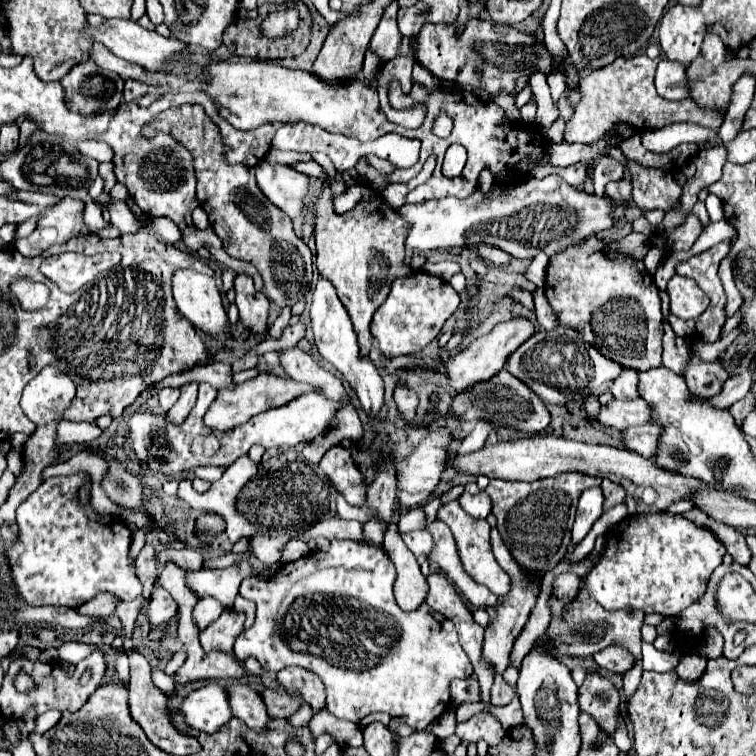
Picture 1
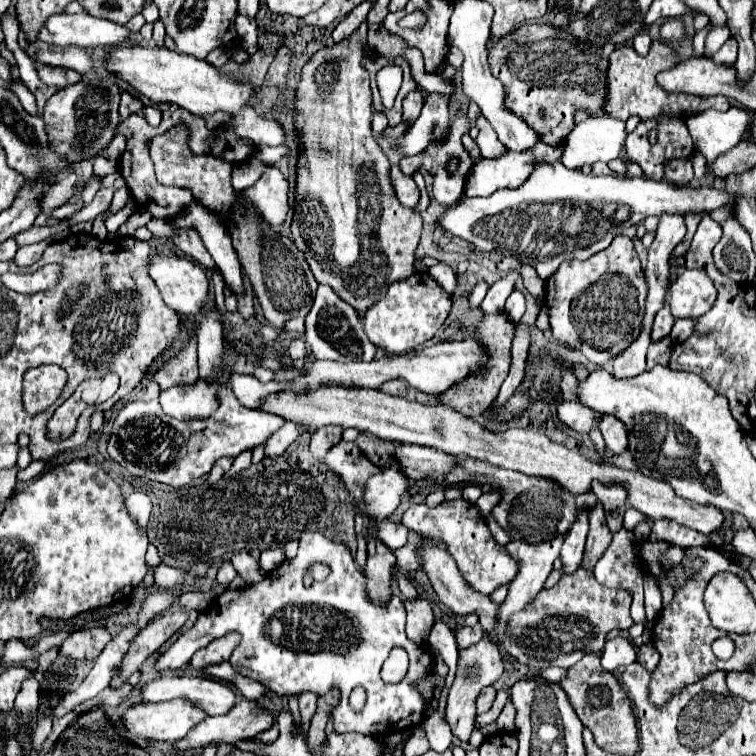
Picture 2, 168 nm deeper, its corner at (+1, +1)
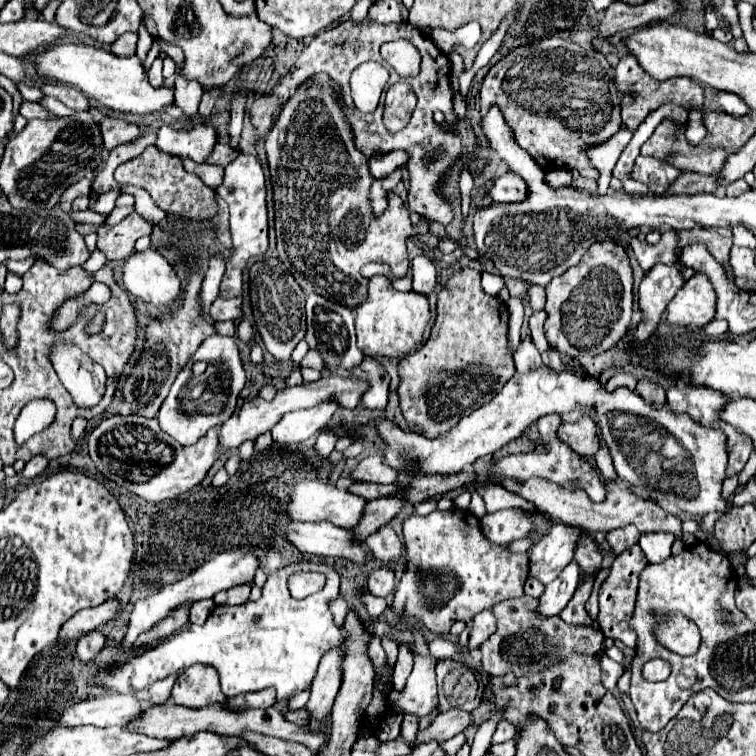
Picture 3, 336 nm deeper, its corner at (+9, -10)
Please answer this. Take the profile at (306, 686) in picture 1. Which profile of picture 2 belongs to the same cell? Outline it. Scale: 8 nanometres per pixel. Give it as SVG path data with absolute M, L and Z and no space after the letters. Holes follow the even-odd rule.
M304 691L298 695L298 705L300 705L300 725L306 729L318 709L318 697L316 693L310 693L310 691Z

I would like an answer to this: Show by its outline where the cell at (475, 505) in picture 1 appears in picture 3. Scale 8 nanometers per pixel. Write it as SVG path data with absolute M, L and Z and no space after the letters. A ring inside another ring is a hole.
M488 488L488 492L482 492L482 498L486 502L488 512L496 512L508 508L522 508L527 512L538 510L531 502L514 494L514 492L504 492L504 488Z

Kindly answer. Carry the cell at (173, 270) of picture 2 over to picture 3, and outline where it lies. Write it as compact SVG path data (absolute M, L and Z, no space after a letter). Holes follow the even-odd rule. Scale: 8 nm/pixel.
M156 250L132 252L120 272L124 288L154 306L174 306L182 294L182 284L174 268Z

